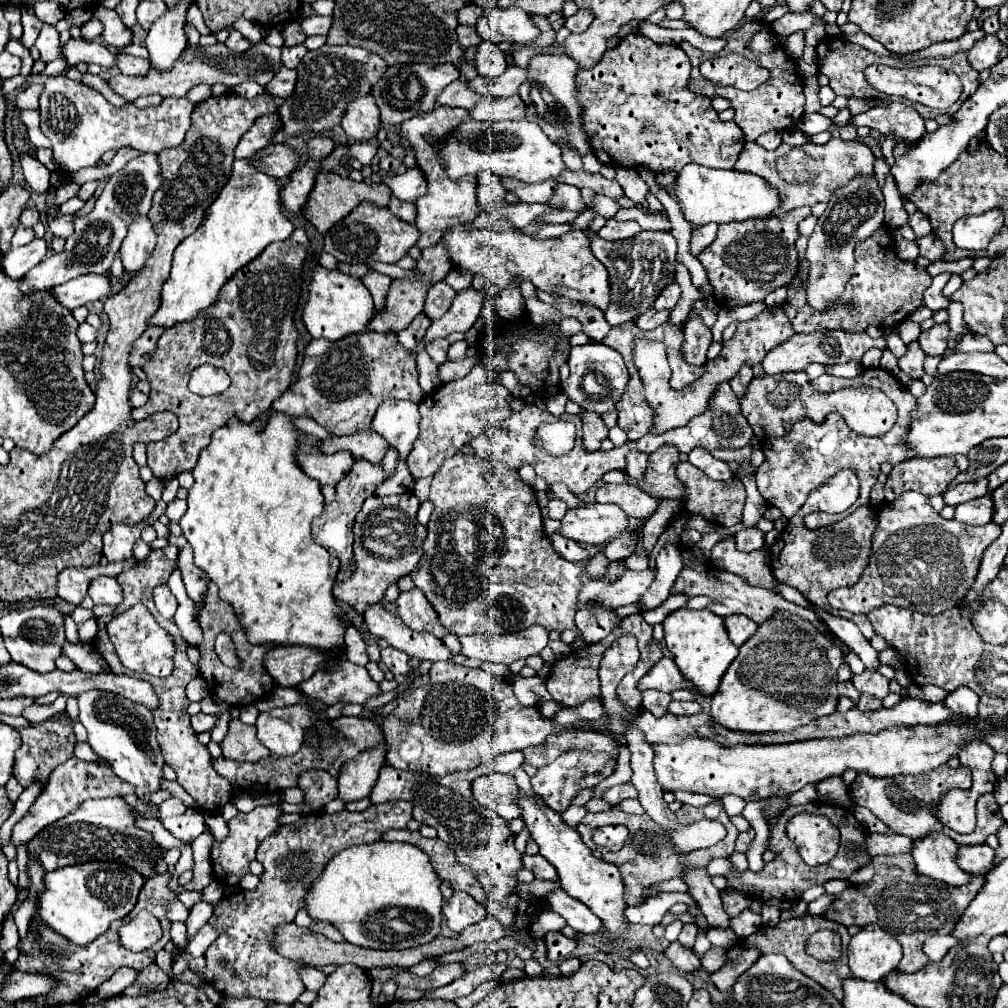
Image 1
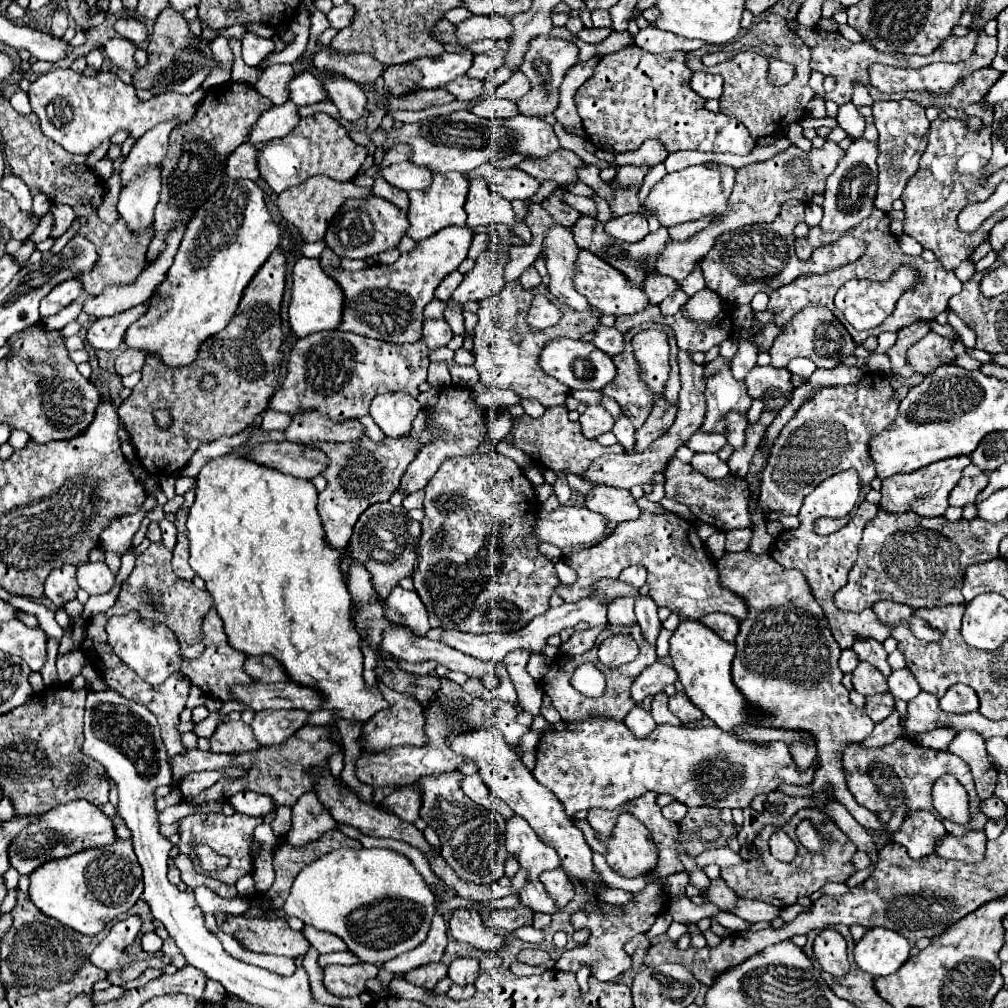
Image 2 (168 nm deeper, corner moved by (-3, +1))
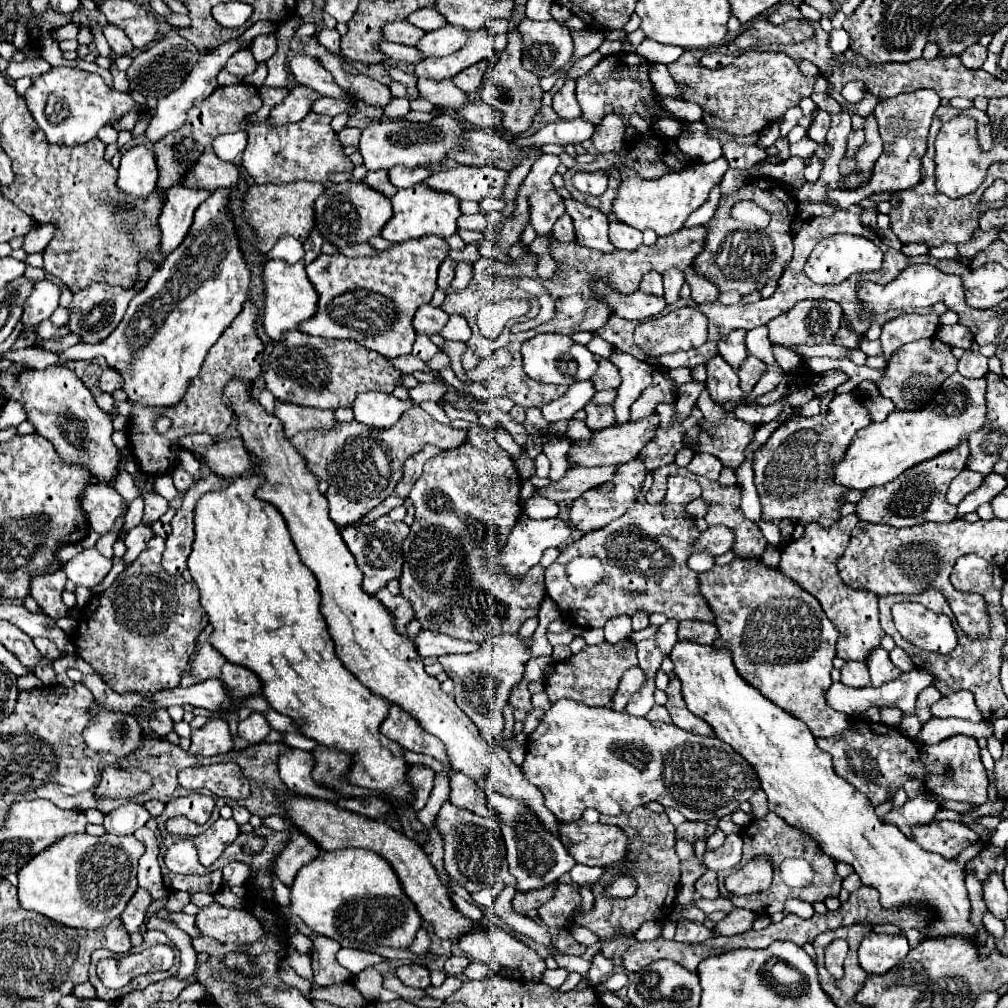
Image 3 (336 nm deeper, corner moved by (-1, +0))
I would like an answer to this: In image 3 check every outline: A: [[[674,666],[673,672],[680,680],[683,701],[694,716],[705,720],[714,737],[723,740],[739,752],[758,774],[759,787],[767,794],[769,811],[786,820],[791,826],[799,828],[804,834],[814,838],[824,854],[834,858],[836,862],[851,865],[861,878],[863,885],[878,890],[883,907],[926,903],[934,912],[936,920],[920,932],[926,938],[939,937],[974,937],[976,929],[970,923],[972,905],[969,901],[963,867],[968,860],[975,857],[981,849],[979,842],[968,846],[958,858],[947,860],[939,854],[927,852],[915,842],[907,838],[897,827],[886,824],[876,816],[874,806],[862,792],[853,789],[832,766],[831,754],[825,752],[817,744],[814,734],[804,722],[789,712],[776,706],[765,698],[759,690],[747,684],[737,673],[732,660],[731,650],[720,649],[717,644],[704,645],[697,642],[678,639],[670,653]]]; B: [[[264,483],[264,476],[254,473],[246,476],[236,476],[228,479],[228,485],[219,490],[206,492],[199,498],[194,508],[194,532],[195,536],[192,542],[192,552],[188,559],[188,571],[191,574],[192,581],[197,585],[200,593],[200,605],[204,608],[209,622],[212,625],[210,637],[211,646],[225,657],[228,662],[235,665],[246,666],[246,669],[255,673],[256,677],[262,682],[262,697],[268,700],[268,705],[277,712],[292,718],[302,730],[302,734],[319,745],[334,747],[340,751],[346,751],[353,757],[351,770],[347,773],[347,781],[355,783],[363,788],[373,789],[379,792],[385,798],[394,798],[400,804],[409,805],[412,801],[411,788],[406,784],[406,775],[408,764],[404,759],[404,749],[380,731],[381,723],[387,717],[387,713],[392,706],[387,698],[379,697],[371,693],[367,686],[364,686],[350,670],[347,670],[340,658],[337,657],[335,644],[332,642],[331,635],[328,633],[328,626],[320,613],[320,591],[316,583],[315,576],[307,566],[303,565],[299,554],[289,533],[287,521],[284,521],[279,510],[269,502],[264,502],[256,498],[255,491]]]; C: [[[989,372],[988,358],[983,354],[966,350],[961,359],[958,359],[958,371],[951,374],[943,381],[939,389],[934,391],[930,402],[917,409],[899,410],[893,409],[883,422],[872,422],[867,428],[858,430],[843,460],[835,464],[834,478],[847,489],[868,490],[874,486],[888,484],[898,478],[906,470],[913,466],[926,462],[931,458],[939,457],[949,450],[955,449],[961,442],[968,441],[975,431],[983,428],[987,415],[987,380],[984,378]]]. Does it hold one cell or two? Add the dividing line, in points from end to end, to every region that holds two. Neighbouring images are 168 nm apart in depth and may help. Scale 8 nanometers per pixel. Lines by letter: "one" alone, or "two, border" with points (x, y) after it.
A: one
B: one
C: two, border (957, 371), (966, 377), (983, 377)

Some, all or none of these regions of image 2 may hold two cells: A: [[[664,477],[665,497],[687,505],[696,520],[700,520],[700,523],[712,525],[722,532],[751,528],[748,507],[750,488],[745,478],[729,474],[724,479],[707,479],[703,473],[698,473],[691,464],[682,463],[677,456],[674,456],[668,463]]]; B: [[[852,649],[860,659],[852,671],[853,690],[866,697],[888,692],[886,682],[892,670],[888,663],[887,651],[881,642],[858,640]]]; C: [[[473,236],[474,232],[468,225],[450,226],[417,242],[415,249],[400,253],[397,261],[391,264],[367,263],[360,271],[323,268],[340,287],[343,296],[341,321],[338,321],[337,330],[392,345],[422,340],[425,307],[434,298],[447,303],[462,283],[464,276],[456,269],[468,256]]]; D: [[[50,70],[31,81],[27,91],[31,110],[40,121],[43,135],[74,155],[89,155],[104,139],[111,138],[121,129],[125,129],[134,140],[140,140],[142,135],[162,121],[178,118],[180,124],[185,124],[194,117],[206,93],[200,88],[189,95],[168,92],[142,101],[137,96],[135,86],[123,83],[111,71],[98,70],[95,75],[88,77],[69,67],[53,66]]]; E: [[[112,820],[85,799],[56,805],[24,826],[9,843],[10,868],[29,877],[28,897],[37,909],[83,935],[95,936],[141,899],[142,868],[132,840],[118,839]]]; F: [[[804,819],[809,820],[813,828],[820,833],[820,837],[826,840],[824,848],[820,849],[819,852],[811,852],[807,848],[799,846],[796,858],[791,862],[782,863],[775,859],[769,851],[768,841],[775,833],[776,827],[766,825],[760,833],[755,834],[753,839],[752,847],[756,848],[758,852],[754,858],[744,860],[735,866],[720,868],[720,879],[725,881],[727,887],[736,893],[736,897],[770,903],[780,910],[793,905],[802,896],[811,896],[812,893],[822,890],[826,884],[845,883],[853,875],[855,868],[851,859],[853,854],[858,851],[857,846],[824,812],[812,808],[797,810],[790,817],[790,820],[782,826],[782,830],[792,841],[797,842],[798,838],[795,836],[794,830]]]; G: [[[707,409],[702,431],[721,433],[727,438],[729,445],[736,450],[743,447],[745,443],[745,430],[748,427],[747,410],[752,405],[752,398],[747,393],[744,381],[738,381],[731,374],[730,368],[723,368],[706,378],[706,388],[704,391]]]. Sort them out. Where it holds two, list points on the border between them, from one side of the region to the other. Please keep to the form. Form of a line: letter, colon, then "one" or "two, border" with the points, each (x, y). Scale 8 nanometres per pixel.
A: one
B: two, border (859, 660), (869, 662), (886, 678)
C: two, border (455, 270), (451, 271), (436, 286), (433, 293), (435, 297)
D: one
E: two, border (118, 839), (110, 844), (82, 848), (67, 856), (51, 858), (27, 875)
F: one
G: two, border (745, 414), (732, 410), (724, 418), (724, 433)

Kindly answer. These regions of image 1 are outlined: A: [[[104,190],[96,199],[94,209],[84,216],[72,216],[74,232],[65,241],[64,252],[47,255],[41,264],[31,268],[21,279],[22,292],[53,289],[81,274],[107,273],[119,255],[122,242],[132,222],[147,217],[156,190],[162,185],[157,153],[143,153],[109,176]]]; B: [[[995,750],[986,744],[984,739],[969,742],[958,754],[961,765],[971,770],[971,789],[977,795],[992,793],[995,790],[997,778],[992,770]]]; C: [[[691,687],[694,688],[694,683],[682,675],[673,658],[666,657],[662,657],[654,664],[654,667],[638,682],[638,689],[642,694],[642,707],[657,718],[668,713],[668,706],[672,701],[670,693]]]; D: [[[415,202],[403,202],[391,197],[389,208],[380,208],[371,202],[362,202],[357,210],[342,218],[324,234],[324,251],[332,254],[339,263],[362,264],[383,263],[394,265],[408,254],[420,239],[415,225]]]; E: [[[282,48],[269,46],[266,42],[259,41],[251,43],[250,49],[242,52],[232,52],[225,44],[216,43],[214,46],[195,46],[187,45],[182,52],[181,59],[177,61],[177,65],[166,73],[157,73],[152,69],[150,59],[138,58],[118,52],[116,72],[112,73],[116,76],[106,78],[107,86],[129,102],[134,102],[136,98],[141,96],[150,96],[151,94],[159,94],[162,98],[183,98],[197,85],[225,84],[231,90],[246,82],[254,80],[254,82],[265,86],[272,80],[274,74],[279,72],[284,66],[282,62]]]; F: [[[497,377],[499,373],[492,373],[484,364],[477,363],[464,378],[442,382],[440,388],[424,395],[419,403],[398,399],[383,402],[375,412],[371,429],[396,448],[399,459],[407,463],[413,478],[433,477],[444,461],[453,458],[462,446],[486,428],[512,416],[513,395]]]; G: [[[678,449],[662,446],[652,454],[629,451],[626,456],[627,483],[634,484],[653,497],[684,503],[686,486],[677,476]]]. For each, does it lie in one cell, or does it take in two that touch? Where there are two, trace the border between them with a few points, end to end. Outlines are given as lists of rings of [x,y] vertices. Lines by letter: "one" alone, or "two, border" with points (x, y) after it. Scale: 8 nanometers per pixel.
A: one
B: one
C: two, border (641, 691), (651, 688), (669, 693)
D: two, border (386, 209), (404, 221), (414, 224)
E: two, border (151, 68), (145, 75), (128, 75), (116, 72)
F: two, border (419, 403), (419, 434), (405, 460)
G: two, border (649, 455), (647, 457), (644, 479), (636, 480), (628, 476)

